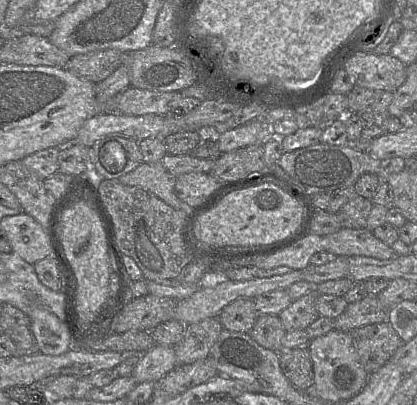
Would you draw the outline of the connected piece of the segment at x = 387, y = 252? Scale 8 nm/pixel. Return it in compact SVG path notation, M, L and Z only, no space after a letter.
M340 228L324 236L326 251L333 256L366 256L379 260L392 259L398 254L366 228Z

